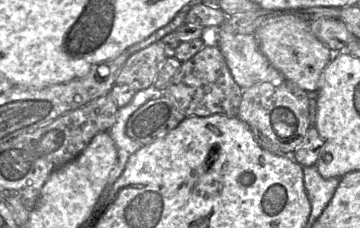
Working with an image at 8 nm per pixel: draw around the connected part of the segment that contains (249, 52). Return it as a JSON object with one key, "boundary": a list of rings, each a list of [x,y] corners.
{"boundary":[[[219,32],[215,44],[220,49],[236,84],[244,89],[255,84],[285,80],[261,53],[254,34]]]}

